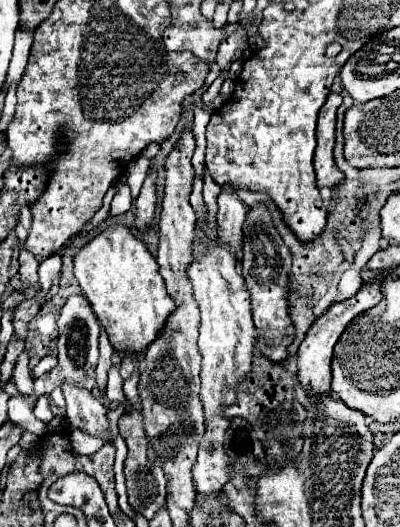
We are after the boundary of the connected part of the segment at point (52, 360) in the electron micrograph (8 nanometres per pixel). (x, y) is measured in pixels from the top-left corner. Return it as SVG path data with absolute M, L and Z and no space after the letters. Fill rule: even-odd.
M46 355L46 357L42 357L40 361L38 361L38 365L30 371L30 375L36 379L36 377L40 377L40 375L44 375L44 373L48 373L48 371L52 371L54 367L56 367L56 357L52 357L52 355Z

